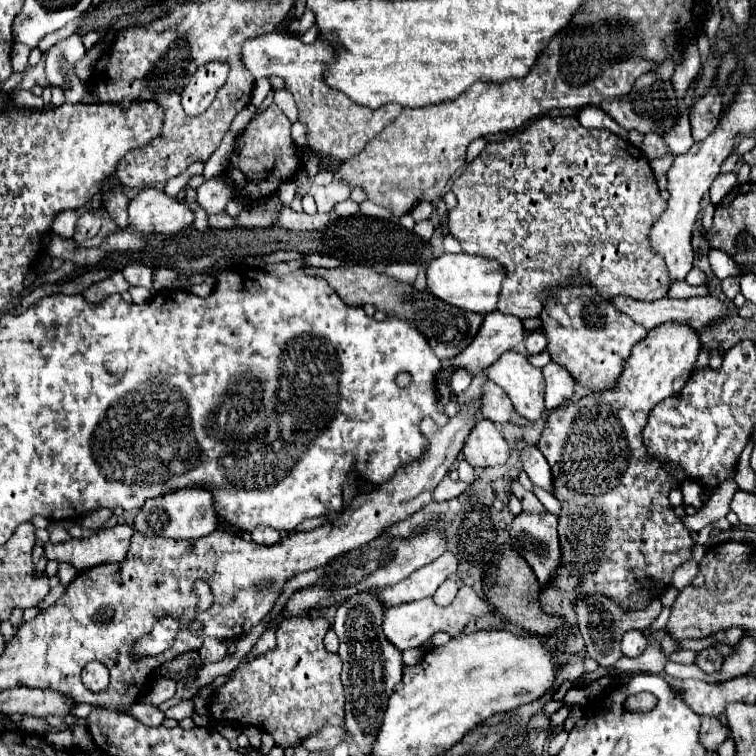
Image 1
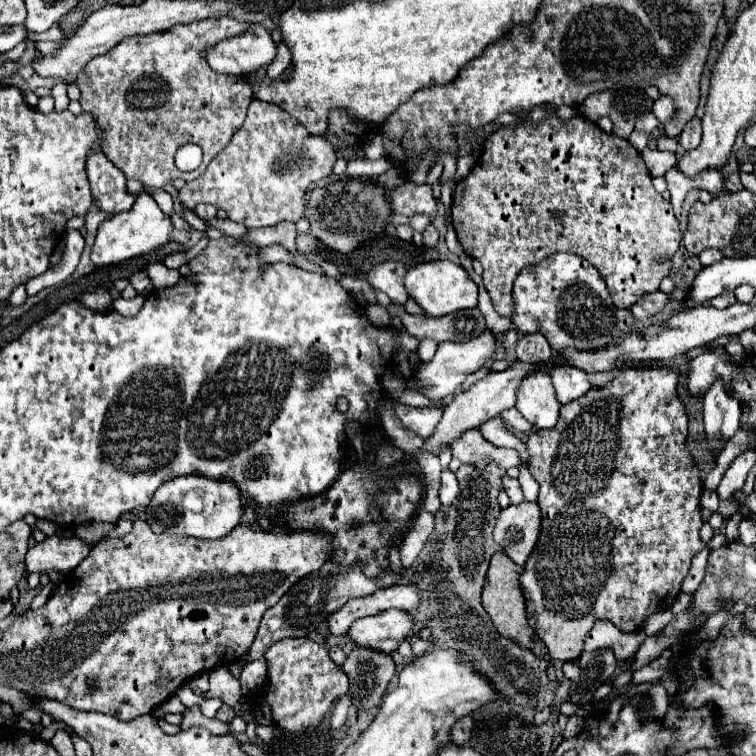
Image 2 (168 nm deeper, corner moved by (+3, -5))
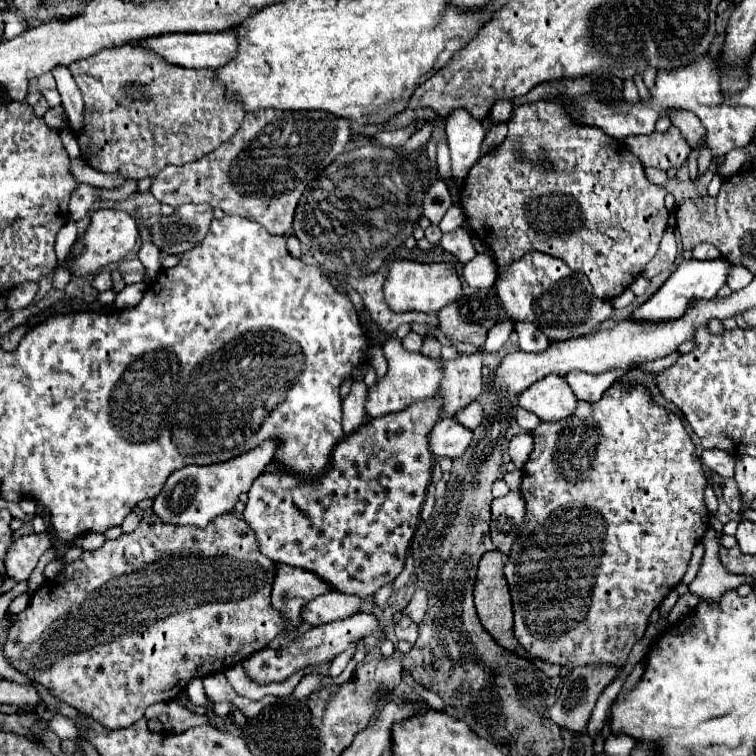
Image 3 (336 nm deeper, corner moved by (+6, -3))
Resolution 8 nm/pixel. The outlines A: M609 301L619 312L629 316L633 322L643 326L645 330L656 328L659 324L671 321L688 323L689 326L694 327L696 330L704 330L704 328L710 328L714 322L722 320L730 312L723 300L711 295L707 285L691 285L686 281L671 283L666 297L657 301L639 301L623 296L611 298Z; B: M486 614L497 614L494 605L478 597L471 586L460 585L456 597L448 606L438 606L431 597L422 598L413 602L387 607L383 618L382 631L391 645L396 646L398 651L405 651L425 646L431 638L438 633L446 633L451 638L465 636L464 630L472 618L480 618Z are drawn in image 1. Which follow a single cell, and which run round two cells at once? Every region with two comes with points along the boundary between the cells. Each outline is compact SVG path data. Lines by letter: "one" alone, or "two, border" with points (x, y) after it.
A: two, border (710, 295), (687, 298), (667, 296)
B: one

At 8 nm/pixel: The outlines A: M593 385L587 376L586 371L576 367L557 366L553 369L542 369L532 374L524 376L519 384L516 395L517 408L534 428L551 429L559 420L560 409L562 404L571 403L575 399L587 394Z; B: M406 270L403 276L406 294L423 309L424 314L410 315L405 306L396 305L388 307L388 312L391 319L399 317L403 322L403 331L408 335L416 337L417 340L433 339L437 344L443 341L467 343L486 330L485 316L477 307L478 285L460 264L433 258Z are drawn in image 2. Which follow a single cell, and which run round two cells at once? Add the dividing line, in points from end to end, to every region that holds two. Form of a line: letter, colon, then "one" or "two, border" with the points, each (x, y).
A: two, border (549, 369), (555, 396), (561, 404)
B: two, border (476, 307), (461, 309), (440, 316), (424, 314)

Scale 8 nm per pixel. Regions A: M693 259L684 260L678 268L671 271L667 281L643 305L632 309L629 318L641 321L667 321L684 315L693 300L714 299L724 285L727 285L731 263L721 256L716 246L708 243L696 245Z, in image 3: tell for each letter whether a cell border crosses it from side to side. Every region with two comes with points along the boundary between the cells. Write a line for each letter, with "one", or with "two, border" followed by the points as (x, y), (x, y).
A: two, border (721, 256), (703, 260), (693, 258)

